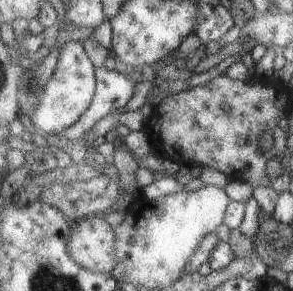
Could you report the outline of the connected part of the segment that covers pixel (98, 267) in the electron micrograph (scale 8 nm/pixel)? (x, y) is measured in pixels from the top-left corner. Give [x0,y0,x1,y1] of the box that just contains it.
[69,215,118,272]

